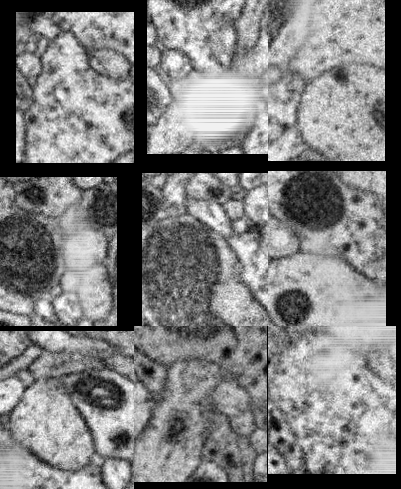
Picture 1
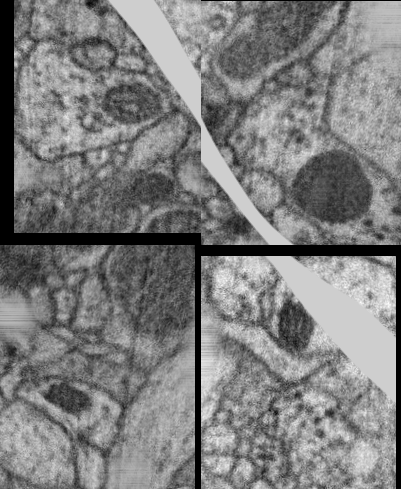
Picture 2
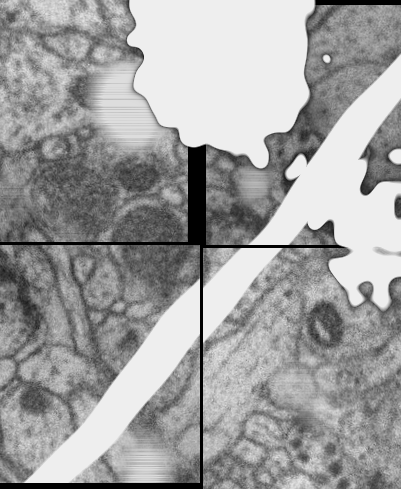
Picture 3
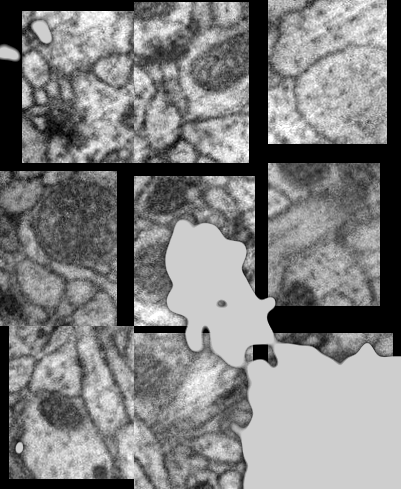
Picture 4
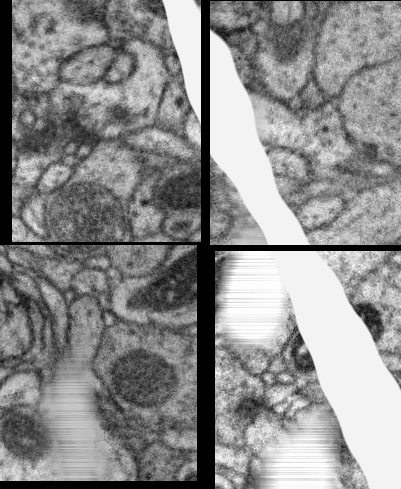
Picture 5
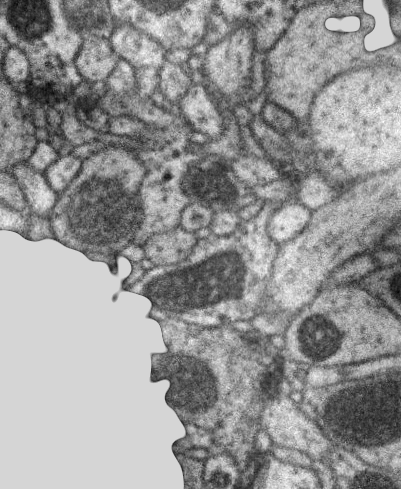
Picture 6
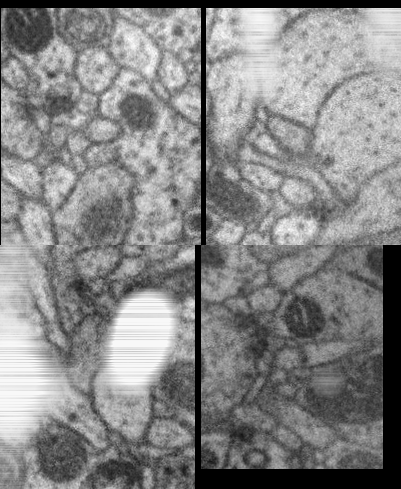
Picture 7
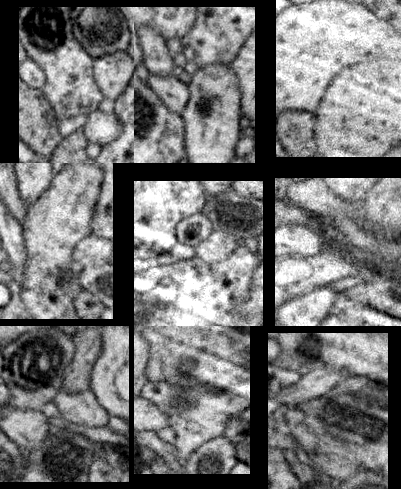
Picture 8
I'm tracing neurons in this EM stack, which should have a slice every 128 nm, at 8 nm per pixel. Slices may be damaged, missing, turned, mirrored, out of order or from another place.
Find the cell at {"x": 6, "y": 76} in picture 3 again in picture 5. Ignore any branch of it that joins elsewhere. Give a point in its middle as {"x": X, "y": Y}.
{"x": 95, "y": 113}

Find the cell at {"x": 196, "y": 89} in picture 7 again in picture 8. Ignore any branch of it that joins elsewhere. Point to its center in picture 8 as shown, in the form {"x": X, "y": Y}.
{"x": 173, "y": 93}

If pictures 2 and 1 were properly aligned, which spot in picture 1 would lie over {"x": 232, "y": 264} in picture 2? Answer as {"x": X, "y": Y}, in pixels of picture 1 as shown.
{"x": 250, "y": 258}

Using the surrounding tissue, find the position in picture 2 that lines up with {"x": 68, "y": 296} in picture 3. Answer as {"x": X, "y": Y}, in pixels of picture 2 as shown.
{"x": 51, "y": 327}

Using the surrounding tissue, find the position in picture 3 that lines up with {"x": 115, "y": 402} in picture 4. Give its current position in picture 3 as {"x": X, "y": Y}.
{"x": 93, "y": 395}

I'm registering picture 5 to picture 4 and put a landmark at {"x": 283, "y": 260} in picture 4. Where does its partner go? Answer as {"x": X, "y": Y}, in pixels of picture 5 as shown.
{"x": 345, "y": 273}

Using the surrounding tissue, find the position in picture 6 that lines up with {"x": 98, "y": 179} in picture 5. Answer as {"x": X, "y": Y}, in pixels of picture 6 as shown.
{"x": 112, "y": 170}

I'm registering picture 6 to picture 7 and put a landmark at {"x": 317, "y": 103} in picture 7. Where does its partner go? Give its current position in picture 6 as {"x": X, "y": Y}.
{"x": 312, "y": 96}

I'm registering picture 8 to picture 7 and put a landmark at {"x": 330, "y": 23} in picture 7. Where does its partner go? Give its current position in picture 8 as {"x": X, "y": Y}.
{"x": 333, "y": 10}

